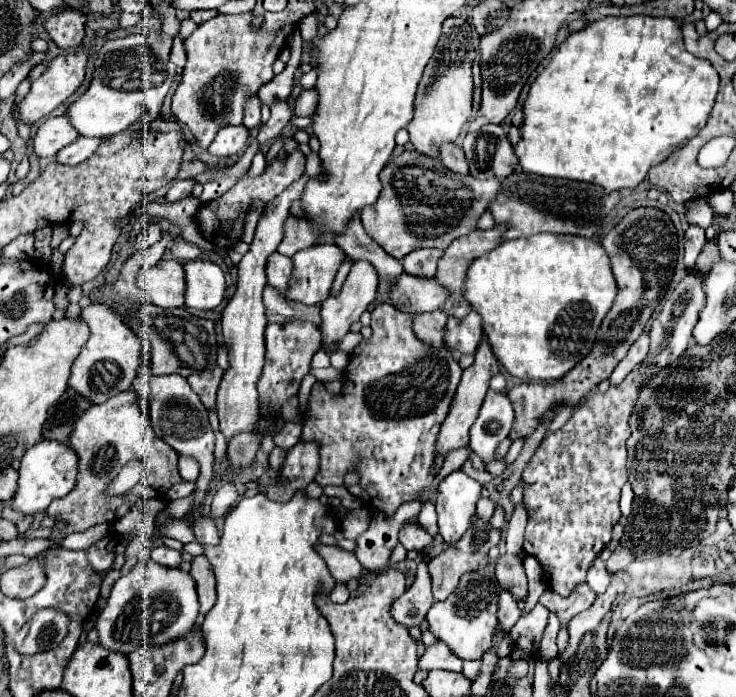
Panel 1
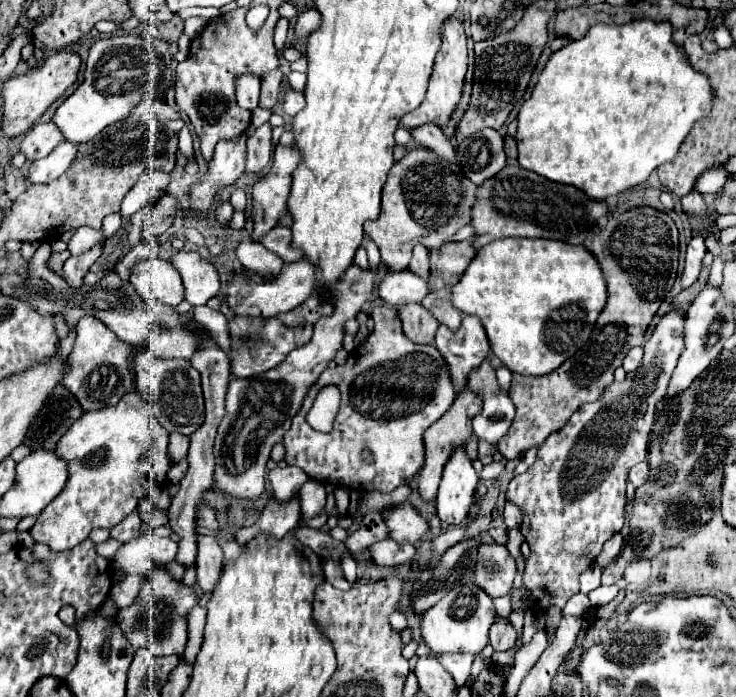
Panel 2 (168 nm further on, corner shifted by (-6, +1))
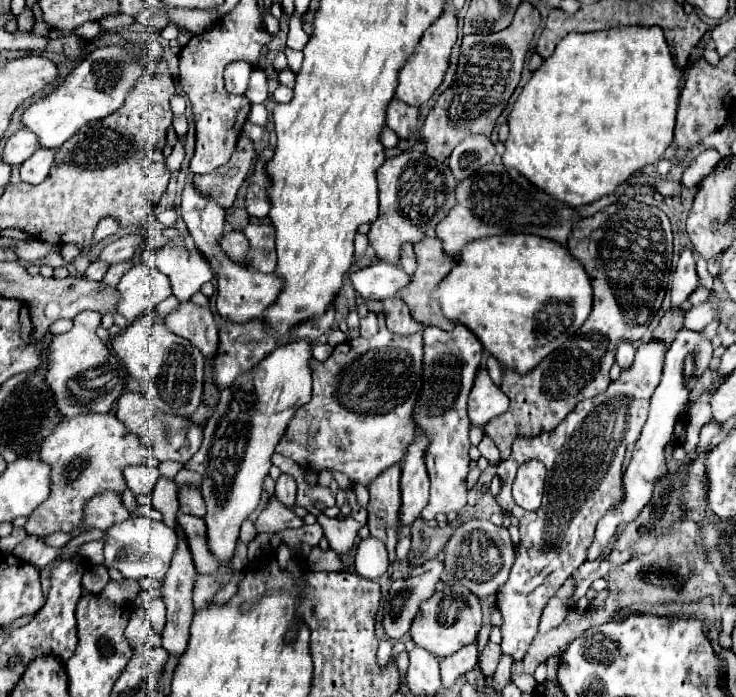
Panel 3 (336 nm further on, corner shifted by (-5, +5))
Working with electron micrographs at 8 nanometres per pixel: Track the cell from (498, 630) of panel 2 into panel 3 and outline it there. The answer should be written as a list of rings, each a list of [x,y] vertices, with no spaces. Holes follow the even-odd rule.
[[[486,644],[484,650],[482,650],[482,654],[480,654],[480,658],[478,658],[478,666],[480,666],[484,678],[492,678],[494,676],[498,660],[500,660],[498,644]]]

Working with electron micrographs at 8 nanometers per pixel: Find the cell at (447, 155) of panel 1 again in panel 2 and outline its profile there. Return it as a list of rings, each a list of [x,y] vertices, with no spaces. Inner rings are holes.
[[[425,124],[423,128],[415,128],[411,132],[411,136],[423,146],[423,148],[431,148],[437,156],[441,156],[443,160],[453,162],[455,160],[455,146],[449,142],[449,138],[443,134],[443,130],[435,124]]]

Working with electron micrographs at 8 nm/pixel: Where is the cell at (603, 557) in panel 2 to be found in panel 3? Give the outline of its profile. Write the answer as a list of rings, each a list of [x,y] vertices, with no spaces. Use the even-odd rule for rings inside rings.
[[[690,330],[678,332],[674,344],[666,352],[664,374],[662,374],[662,380],[660,380],[656,392],[652,394],[648,420],[640,432],[640,438],[632,450],[632,458],[630,458],[630,462],[624,470],[624,476],[622,476],[622,500],[614,508],[610,508],[598,522],[594,542],[588,548],[588,560],[596,560],[602,554],[604,546],[614,538],[616,527],[622,522],[632,522],[638,518],[640,510],[650,502],[656,482],[667,474],[664,450],[674,434],[676,418],[680,414],[684,414],[688,408],[688,394],[690,394],[692,386],[698,382],[702,372],[708,368],[710,358],[712,358],[712,344],[700,332],[690,332]]]

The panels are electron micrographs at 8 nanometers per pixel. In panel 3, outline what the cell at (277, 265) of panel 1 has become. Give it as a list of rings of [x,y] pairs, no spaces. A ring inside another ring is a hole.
[[[228,232],[220,236],[220,248],[224,250],[226,256],[230,256],[232,262],[242,260],[242,256],[246,256],[246,238],[242,236],[242,232]]]

